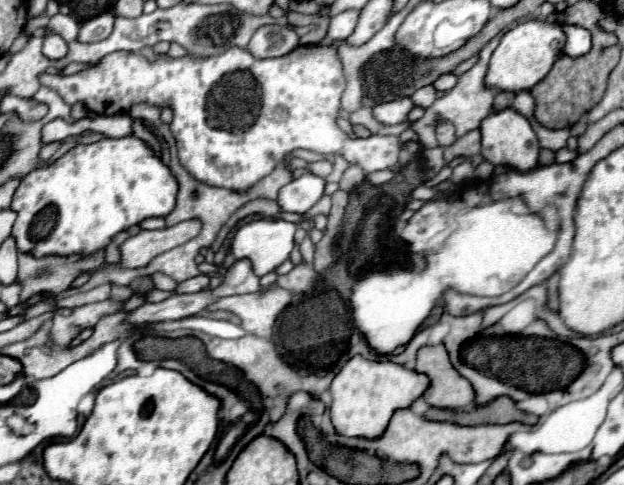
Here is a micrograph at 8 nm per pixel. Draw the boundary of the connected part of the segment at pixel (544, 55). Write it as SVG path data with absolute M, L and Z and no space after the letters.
M528 19L524 23L518 23L500 39L500 45L496 47L490 59L484 85L488 89L510 91L514 95L520 91L530 91L534 85L538 85L548 75L548 71L552 69L556 61L558 49L554 49L554 41L562 47L564 31L560 25L552 25L546 21L538 21L538 19Z

